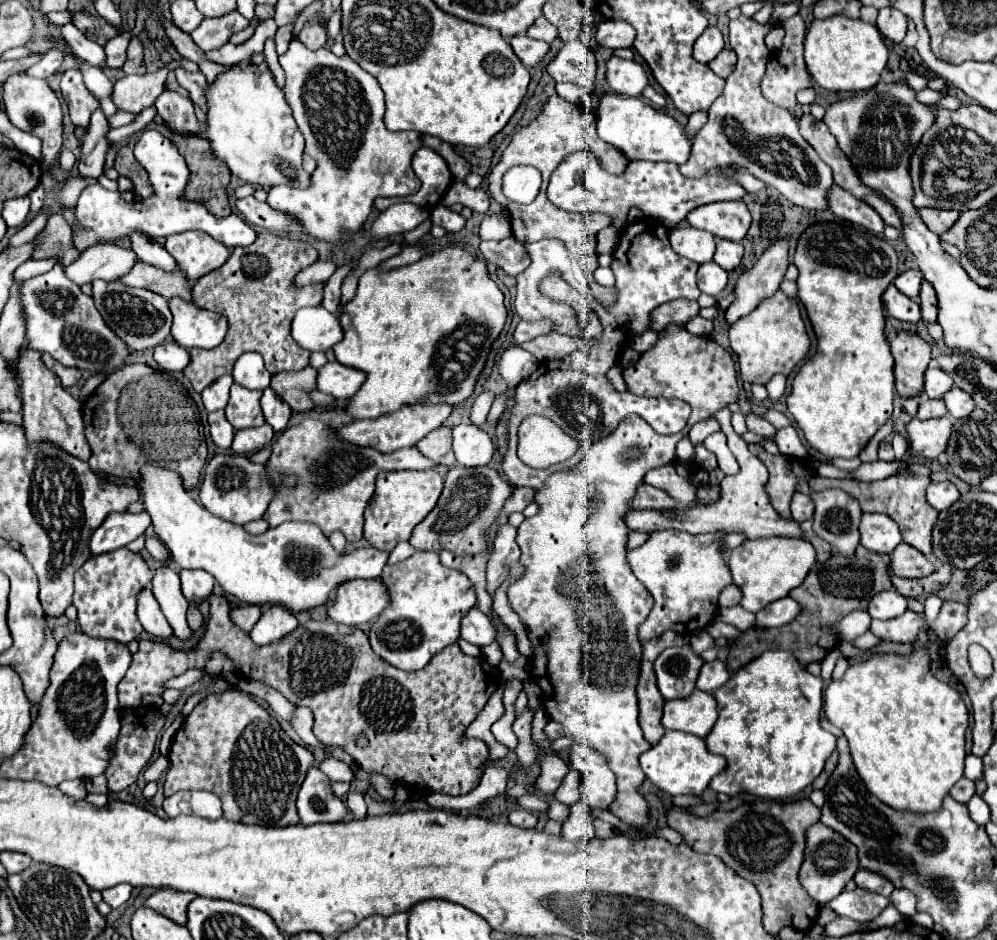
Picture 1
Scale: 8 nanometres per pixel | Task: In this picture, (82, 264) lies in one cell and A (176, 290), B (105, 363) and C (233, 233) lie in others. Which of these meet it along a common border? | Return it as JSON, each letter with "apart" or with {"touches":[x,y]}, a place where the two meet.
{"A":{"touches":[131,270]},"B":{"touches":[70,278]},"C":{"touches":[95,244]}}

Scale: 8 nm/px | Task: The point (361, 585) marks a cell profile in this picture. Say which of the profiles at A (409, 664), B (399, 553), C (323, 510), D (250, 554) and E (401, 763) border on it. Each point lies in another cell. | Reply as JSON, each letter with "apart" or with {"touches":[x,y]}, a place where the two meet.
{"A":{"touches":[389,595]},"B":"apart","C":"apart","D":{"touches":[357,578]},"E":{"touches":[341,622]}}

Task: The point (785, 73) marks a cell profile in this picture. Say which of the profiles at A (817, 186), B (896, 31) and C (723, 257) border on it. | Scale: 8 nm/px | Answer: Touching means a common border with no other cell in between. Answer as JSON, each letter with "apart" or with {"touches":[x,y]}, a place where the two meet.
{"A":{"touches":[762,91]},"B":"apart","C":"apart"}

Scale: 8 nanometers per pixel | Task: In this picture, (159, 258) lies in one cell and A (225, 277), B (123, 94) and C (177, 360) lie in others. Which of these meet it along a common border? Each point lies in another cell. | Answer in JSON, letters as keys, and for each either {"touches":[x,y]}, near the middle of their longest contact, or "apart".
{"A":"apart","B":"apart","C":"apart"}

